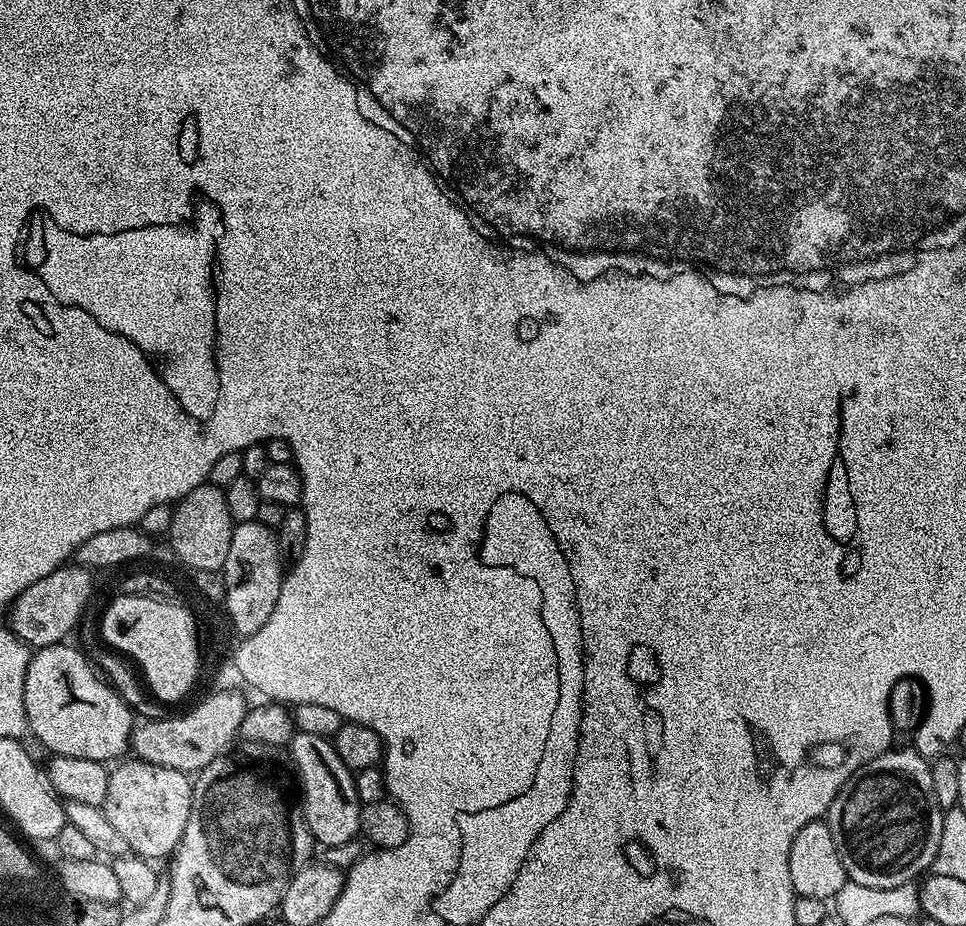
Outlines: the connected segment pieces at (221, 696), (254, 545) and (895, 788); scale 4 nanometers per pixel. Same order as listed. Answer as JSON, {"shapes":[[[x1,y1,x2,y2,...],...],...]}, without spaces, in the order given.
{"shapes":[[[216,692,193,706,181,716,168,714,164,719,149,719,133,731,130,752,135,759,145,760,154,766,166,766,189,774,199,774,218,757,229,751,230,745,239,737,242,718,249,705,236,692]],[[256,519,233,527,230,550,226,553,223,568,228,571,229,603,241,638,262,630,262,626,266,626,266,618,274,614,280,584,286,575,285,569,280,567,279,542,273,529,262,526]],[[893,746,888,751,883,752,878,758,874,758,868,764,860,767,860,770,855,772,840,787,838,794,834,798,834,802,828,807,826,823,830,826,830,834,834,834,834,846,836,847,837,854,840,855,840,861,846,870,849,881,858,883,860,886,890,888,902,886,903,884,911,884,917,879,915,876,921,875,920,877,923,877,933,867,935,855,938,854,939,844,942,842,944,814,945,809,941,808,938,798,934,798,934,778,932,777,931,763,925,757,921,756,915,747,899,748,899,746]]]}

